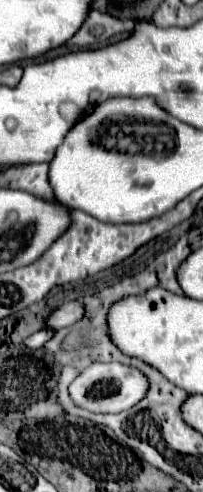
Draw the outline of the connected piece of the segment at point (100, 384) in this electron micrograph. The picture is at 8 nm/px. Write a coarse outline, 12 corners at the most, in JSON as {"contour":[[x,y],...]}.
{"contour":[[92,363],[70,383],[74,405],[120,413],[146,397],[134,367]]}

